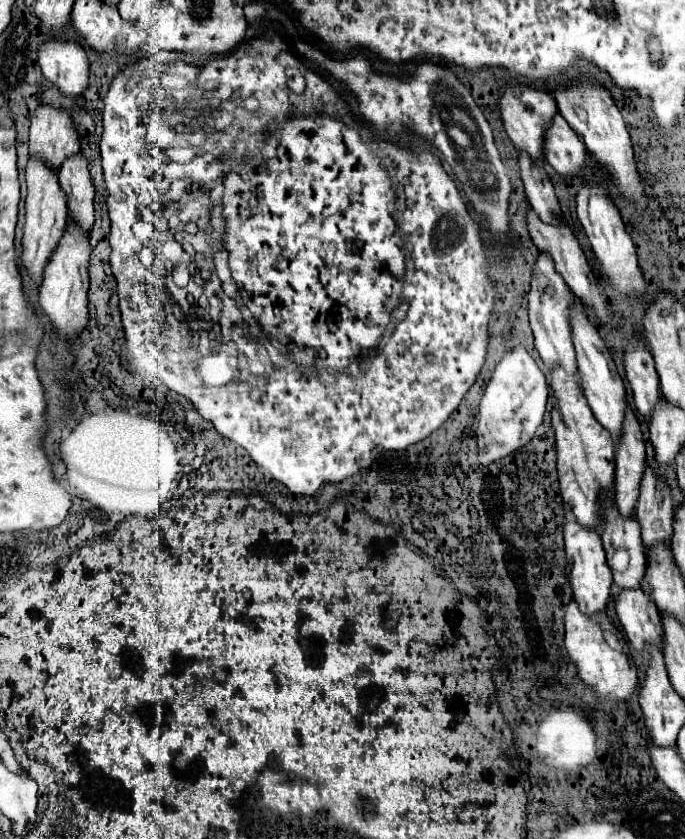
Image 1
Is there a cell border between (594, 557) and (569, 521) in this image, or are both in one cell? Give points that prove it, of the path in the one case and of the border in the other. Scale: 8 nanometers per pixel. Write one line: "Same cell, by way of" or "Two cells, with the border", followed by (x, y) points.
Same cell, by way of (590, 557), (584, 546), (570, 540)

